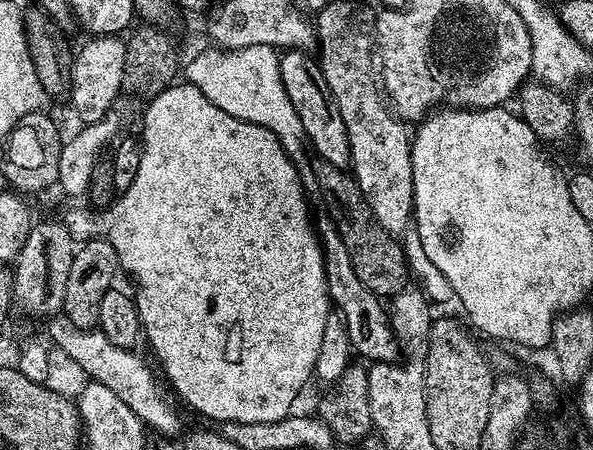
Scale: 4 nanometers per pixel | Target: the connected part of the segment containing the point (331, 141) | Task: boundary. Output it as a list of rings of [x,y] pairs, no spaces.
[[[290,49],[281,56],[280,77],[284,81],[284,89],[288,93],[288,99],[292,101],[292,107],[300,117],[313,154],[337,167],[349,168],[348,129],[344,125],[344,117],[340,117],[340,105],[336,105],[336,97],[332,97],[328,81],[324,81],[319,60],[311,55],[302,49]]]

